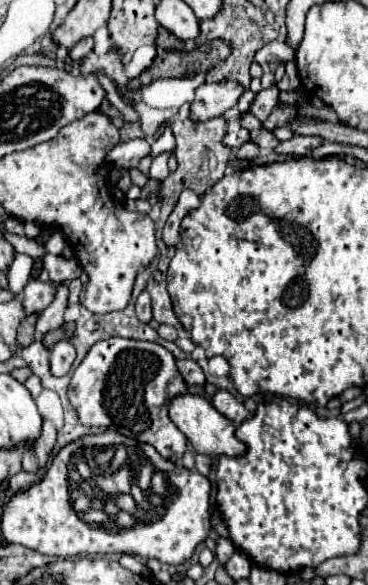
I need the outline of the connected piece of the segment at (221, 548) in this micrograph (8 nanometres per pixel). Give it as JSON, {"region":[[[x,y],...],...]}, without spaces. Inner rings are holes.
{"region":[[[219,537],[216,543],[215,556],[221,564],[224,564],[235,552],[236,549],[229,539]]]}

